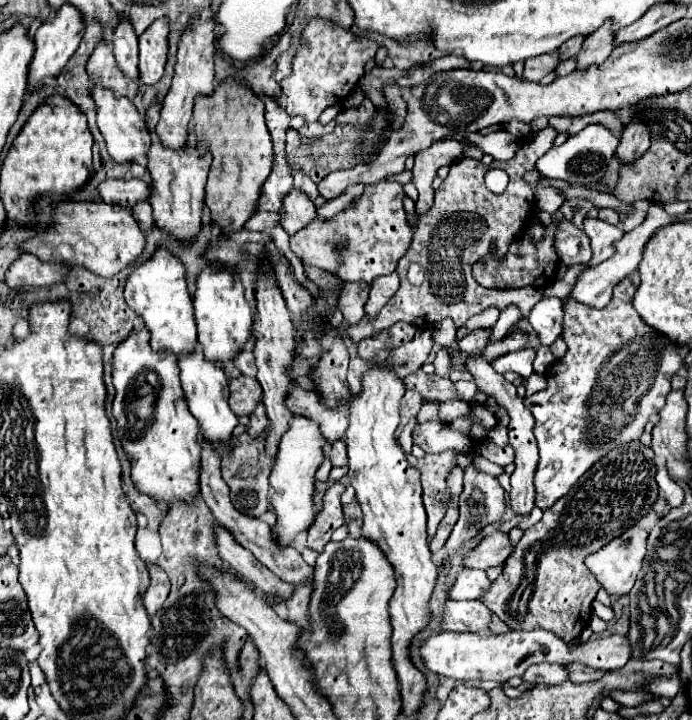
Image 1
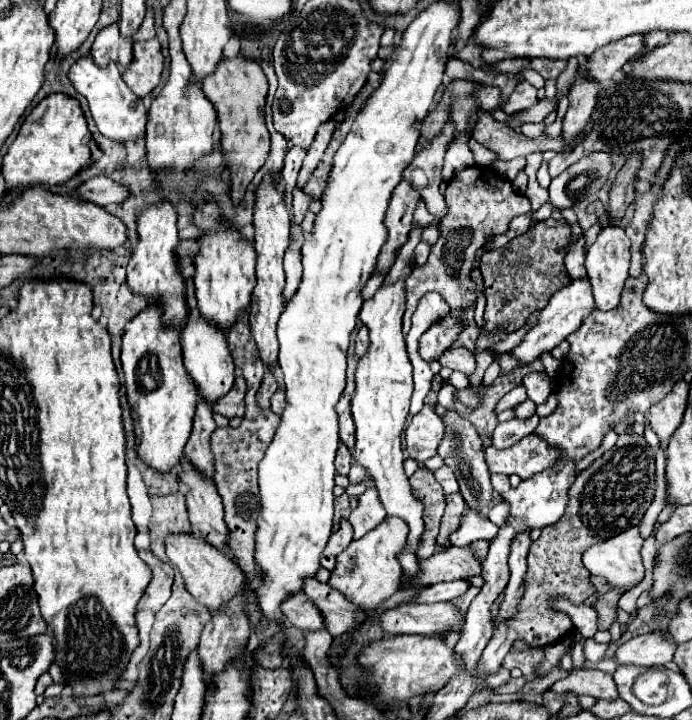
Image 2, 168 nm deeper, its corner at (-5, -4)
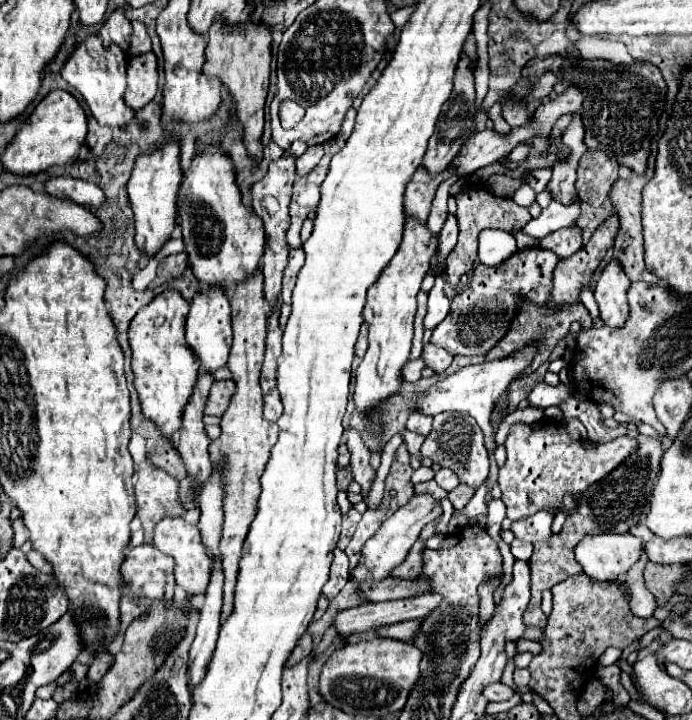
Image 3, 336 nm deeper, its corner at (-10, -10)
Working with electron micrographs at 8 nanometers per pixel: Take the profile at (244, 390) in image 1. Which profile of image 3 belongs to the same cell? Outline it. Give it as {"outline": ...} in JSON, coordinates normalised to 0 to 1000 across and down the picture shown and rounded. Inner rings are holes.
{"outline":[[[312,528],[306,533],[301,561],[298,561],[298,575],[303,578],[321,578],[327,572],[327,564],[332,561],[332,553],[338,550],[338,528]]]}

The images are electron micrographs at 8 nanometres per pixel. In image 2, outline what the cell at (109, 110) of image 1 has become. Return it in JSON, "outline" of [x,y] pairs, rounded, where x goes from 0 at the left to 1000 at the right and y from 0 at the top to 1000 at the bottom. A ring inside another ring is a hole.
{"outline":[[[117,78],[103,94],[100,94],[100,111],[108,119],[108,125],[114,131],[123,133],[132,161],[143,178],[143,183],[149,189],[155,189],[163,197],[181,197],[189,194],[195,197],[201,192],[201,186],[210,181],[210,169],[212,169],[212,153],[204,142],[204,136],[198,136],[184,117],[175,111],[175,103],[169,97],[166,89],[158,89],[158,94],[143,94],[134,86],[134,78]]]}

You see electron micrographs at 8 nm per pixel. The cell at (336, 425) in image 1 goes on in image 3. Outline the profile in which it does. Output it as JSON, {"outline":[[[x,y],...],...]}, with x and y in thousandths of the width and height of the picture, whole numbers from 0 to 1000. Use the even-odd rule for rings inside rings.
{"outline":[[[399,539],[382,550],[382,578],[393,586],[399,586],[408,578],[408,556],[405,556],[405,547]]]}

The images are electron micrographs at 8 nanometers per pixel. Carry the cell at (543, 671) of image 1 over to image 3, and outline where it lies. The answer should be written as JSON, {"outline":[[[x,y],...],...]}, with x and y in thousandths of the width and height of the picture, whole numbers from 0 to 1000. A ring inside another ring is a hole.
{"outline":[[[714,947],[705,950],[699,956],[699,967],[705,969],[705,975],[725,975],[725,972],[737,972],[743,967],[743,956],[731,953],[728,947]]]}

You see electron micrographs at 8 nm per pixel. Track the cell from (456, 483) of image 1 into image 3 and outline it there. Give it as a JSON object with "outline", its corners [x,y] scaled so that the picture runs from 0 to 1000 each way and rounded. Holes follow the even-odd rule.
{"outline":[[[639,650],[639,653],[633,653],[630,656],[630,661],[627,661],[627,667],[633,669],[633,675],[639,675],[645,683],[650,683],[650,681],[656,681],[665,669],[662,669],[662,661],[653,656],[653,653],[647,653],[647,650]]]}

